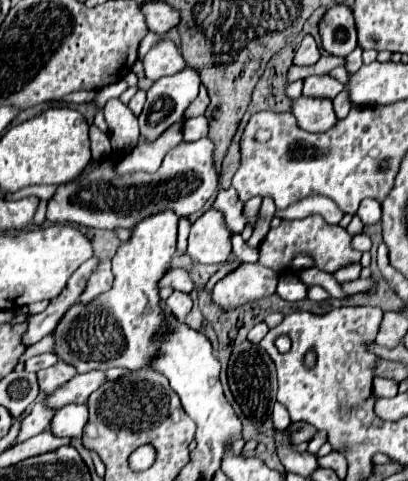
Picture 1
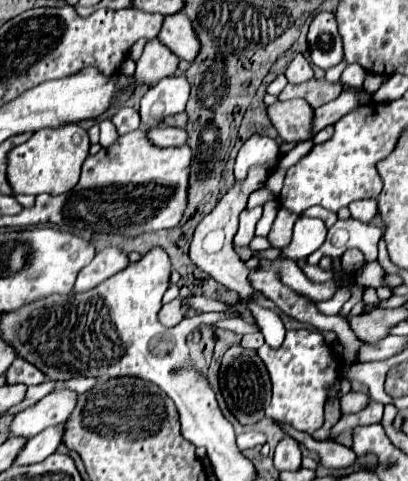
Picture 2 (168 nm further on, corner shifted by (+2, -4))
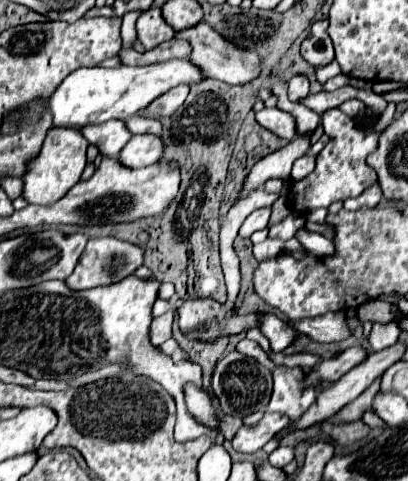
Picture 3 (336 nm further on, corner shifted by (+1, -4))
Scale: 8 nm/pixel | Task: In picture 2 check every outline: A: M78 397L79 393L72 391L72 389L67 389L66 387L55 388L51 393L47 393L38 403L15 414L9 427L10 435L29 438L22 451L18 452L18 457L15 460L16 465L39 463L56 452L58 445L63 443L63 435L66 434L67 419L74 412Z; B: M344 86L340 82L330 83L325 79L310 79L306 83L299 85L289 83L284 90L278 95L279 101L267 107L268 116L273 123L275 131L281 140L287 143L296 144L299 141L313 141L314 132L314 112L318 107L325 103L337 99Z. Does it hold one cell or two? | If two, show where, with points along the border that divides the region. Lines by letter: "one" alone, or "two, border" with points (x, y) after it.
A: two, border (66, 421), (47, 426), (29, 438)
B: two, border (279, 100), (300, 97), (315, 109)

